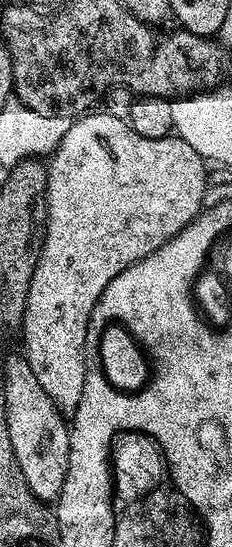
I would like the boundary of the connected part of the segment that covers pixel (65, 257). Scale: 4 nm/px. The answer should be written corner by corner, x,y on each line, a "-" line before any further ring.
103,109
93,110
77,118
71,125
69,132
62,135
61,141
55,151
50,155
48,168
48,224
44,226
44,244
38,257
38,265
34,269
34,277
30,281
30,289
26,297
26,309
24,310
24,321
22,324
22,336
24,335
24,348
22,354
27,359
30,369
34,369
34,377
38,377
38,385
50,393
50,397
60,408
61,412
71,413
75,411
78,401
82,401
82,385
84,384
84,346
86,345
86,329
90,321
90,313
94,305
102,297
102,293
108,285
120,273
130,265
142,261
147,255
158,250
162,245
166,245
182,229
196,220
202,208
205,206
205,191
210,184
210,178
204,167
206,161
198,155
186,143
186,141
169,137
167,139
151,139
142,137
132,128
132,124
127,119
110,117

